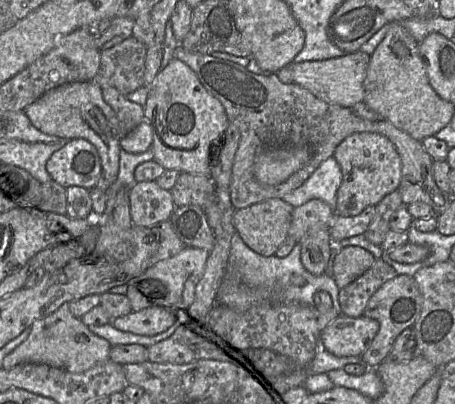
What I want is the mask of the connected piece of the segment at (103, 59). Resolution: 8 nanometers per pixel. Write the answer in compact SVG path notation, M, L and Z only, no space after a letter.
M128 37L119 44L100 50L100 67L93 81L100 87L114 87L124 96L144 86L146 46L134 37Z

